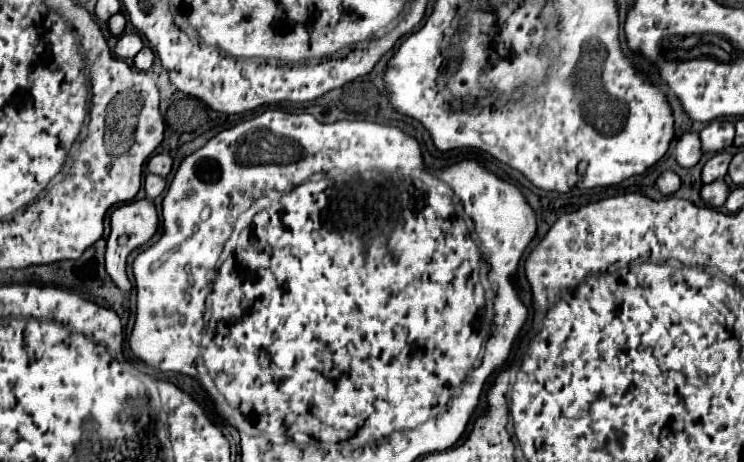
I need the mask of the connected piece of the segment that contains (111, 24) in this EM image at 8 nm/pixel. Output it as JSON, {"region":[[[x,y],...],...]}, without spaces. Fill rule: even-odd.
{"region":[[[115,13],[109,21],[107,21],[107,27],[109,27],[109,33],[113,35],[113,37],[119,37],[121,33],[123,33],[123,29],[125,29],[125,17],[123,17],[123,13]]]}

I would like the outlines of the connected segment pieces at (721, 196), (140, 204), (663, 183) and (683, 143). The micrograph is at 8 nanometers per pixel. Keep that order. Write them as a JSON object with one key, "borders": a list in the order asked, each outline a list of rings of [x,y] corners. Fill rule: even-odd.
{"borders":[[[[717,181],[717,183],[703,185],[701,199],[709,207],[715,207],[715,209],[721,207],[725,203],[725,199],[727,199],[727,185],[725,185],[725,181]]],[[[139,199],[139,201],[129,201],[125,205],[119,205],[117,209],[113,209],[111,213],[111,233],[107,239],[107,251],[105,251],[105,269],[111,275],[113,283],[123,289],[129,291],[131,283],[127,281],[127,273],[125,273],[125,265],[127,265],[127,257],[133,249],[141,247],[143,243],[147,243],[155,231],[157,231],[157,209],[149,199]]],[[[665,171],[665,173],[661,173],[661,175],[657,177],[657,187],[659,187],[659,191],[661,191],[663,195],[675,193],[675,191],[679,189],[679,185],[681,185],[681,181],[679,181],[679,177],[677,177],[673,171]]],[[[685,133],[677,141],[675,159],[681,167],[693,167],[701,159],[701,141],[697,133]]]]}

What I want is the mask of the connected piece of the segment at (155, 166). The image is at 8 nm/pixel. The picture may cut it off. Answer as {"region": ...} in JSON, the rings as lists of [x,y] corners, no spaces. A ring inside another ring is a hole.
{"region":[[[159,153],[159,155],[153,155],[153,157],[147,161],[147,171],[165,177],[165,175],[171,171],[171,165],[173,165],[171,157],[169,157],[167,153]]]}

